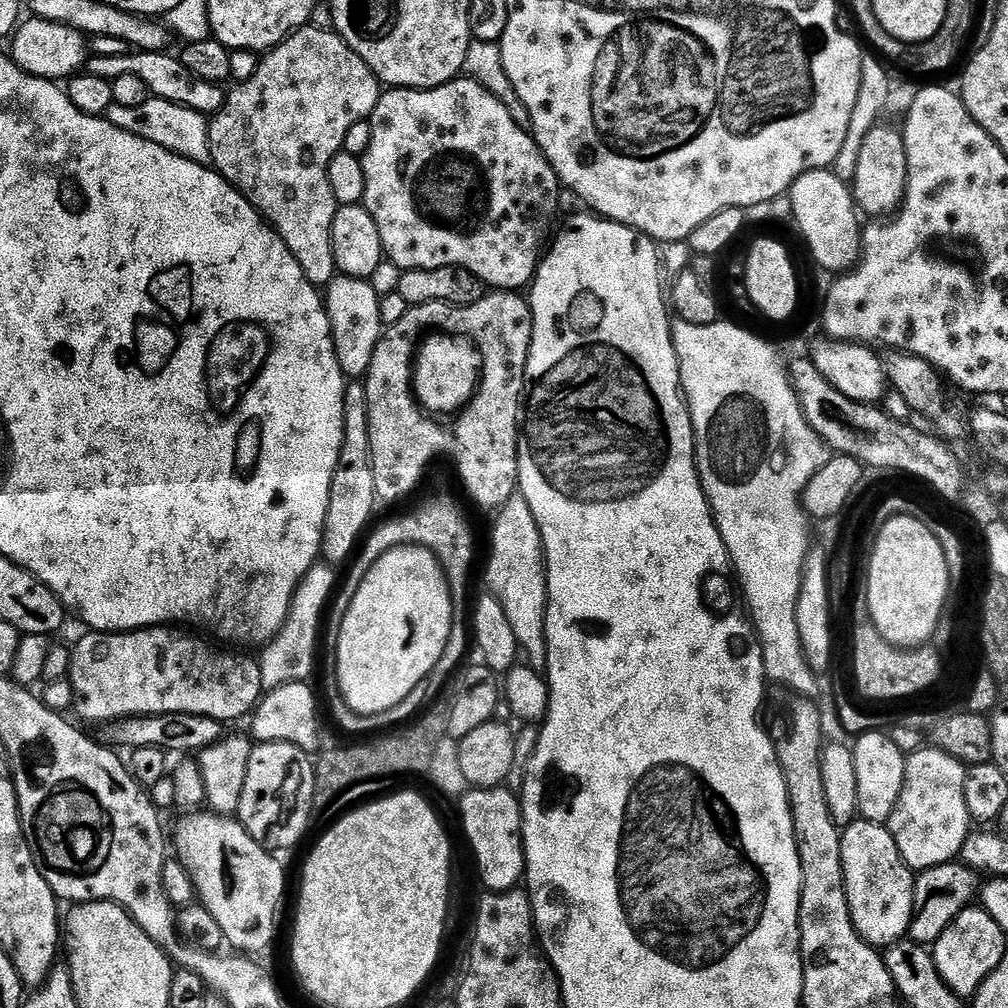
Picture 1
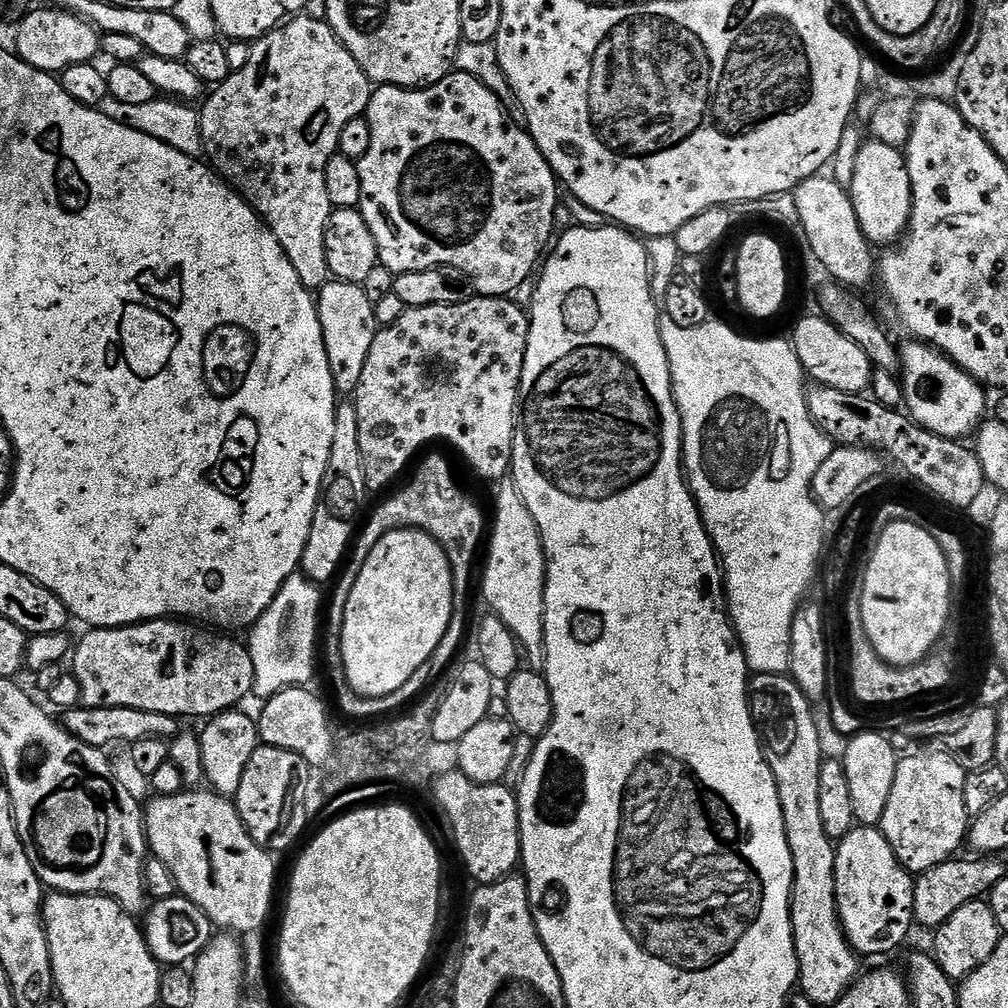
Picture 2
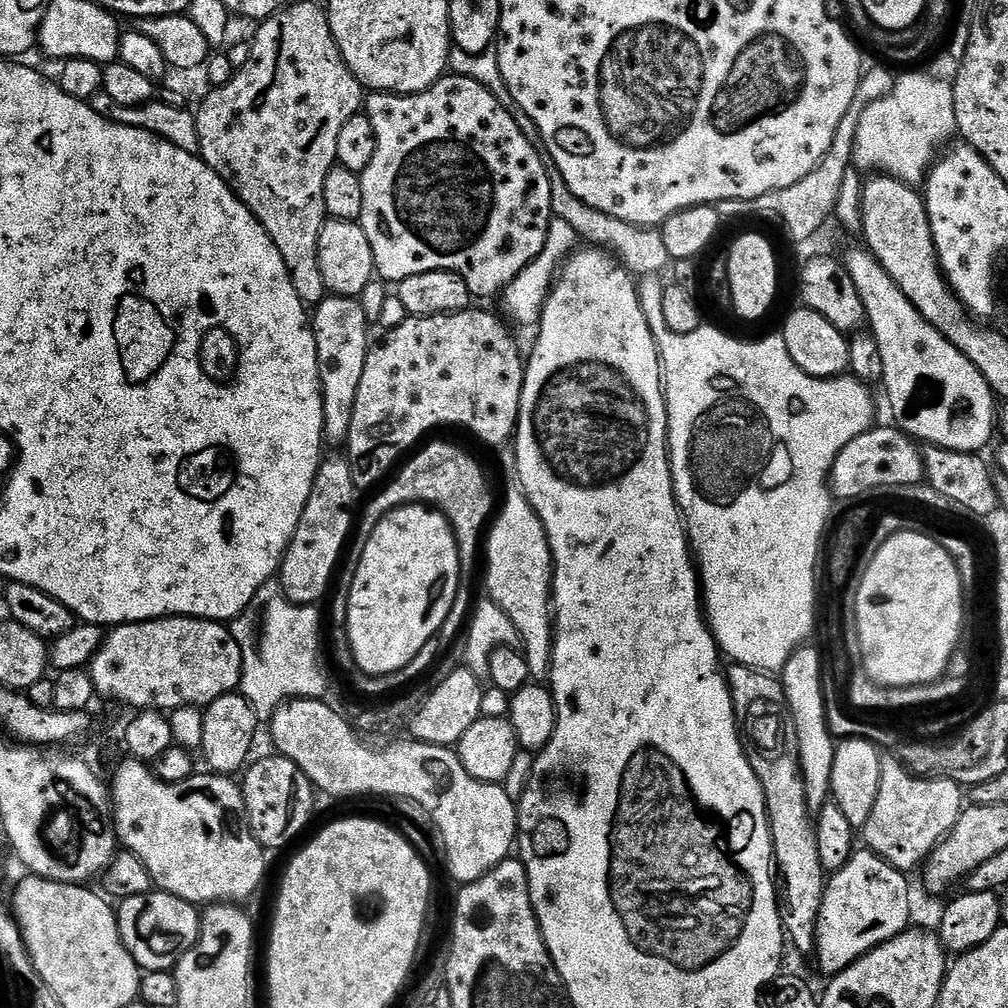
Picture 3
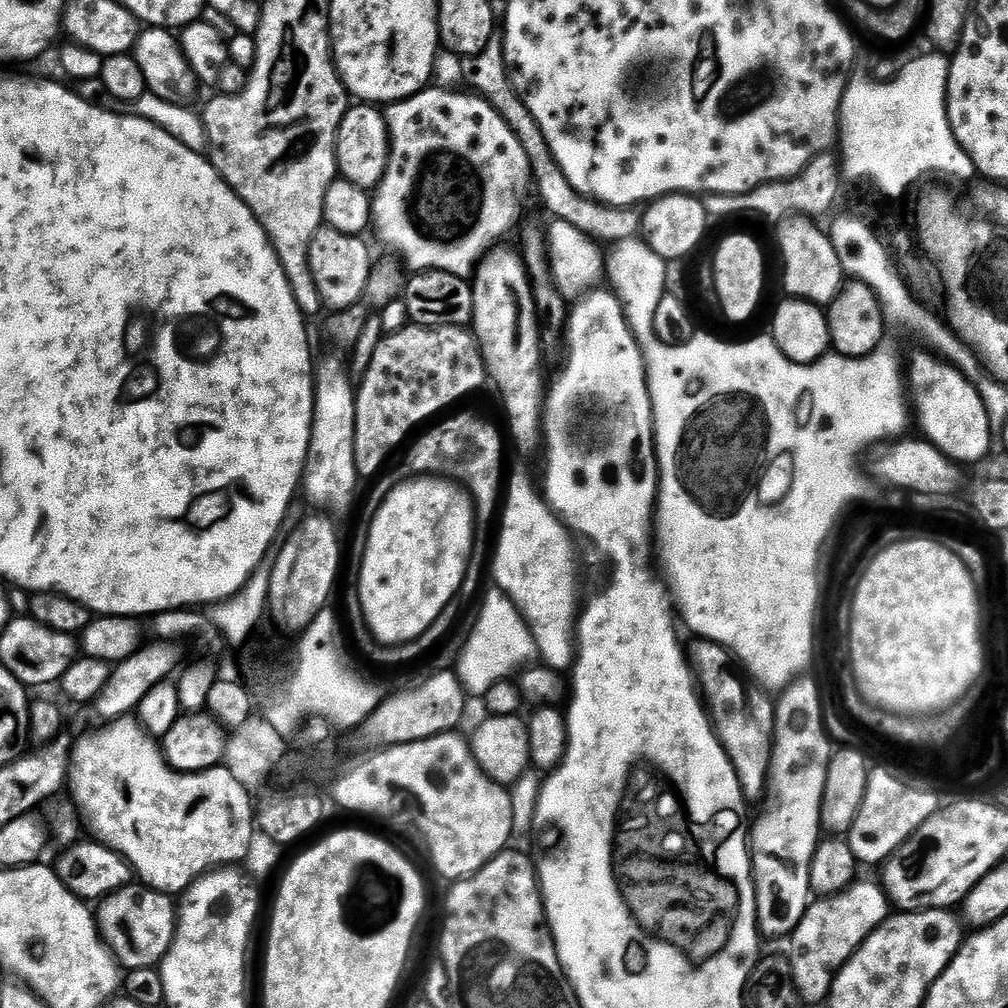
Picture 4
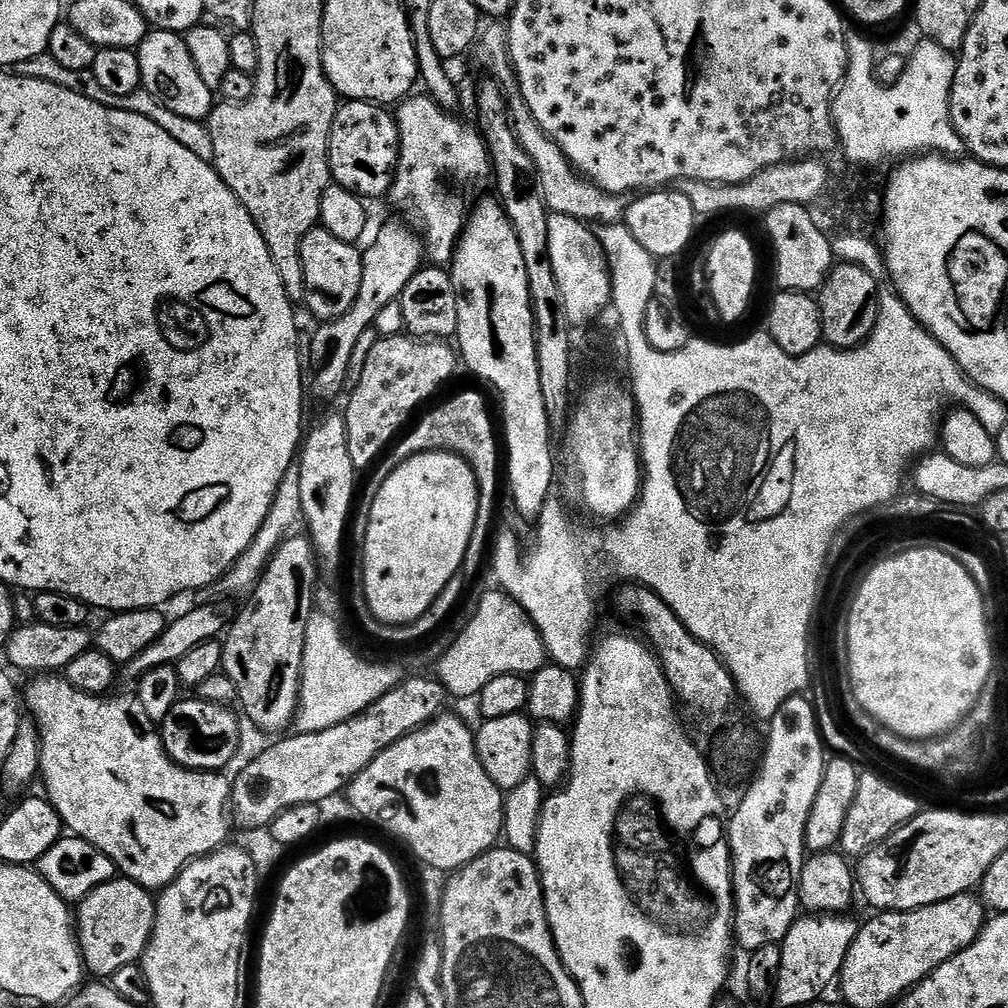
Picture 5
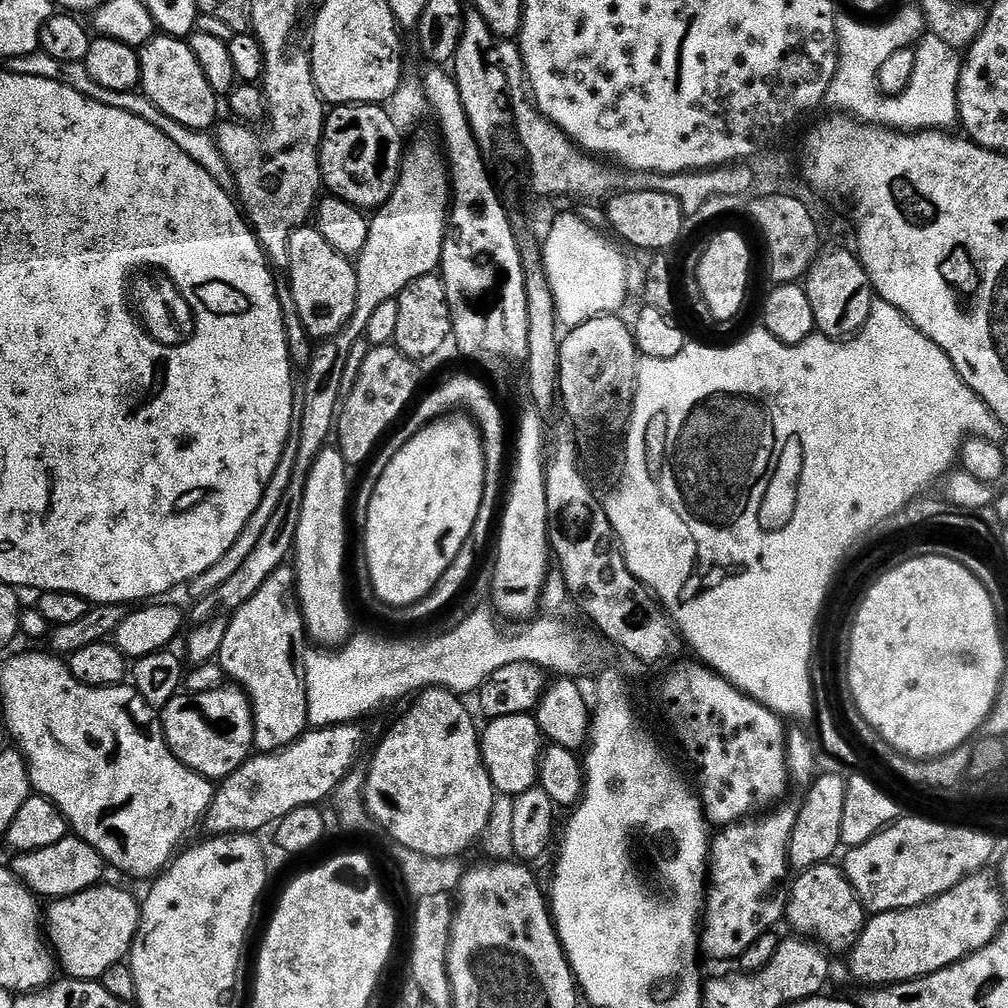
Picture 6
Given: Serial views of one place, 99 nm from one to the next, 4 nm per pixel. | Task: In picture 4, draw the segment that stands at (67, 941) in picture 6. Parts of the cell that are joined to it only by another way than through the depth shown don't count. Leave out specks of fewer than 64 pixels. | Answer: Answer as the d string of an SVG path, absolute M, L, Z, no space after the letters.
M140 882L111 892L98 904L98 923L105 943L125 969L155 968L176 937L178 904L167 892L156 892Z

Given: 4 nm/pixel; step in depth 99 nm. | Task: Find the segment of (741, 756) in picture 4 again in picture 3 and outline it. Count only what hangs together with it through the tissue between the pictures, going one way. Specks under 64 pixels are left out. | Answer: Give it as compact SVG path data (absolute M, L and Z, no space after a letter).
M733 663L727 669L728 689L736 707L736 718L739 721L743 739L746 741L748 761L758 774L758 782L762 782L762 790L768 807L768 825L772 831L772 850L778 872L784 875L782 880L782 900L786 907L782 912L784 930L787 939L800 952L811 953L816 946L816 923L824 897L826 873L822 866L822 858L818 858L818 842L816 841L816 825L813 813L808 806L804 781L800 774L800 743L796 737L796 727L792 721L792 711L786 698L783 683L775 675L760 672L757 668L747 668Z

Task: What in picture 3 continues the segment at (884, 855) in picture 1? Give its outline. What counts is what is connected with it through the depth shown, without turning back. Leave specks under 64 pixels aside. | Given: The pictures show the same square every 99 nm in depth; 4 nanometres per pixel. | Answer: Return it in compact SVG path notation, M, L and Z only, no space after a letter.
M867 850L853 852L852 859L846 862L846 866L842 866L842 870L827 877L816 923L814 949L814 957L825 972L825 977L838 975L870 949L908 931L908 919L912 916L908 880L905 873L887 864L878 854Z

